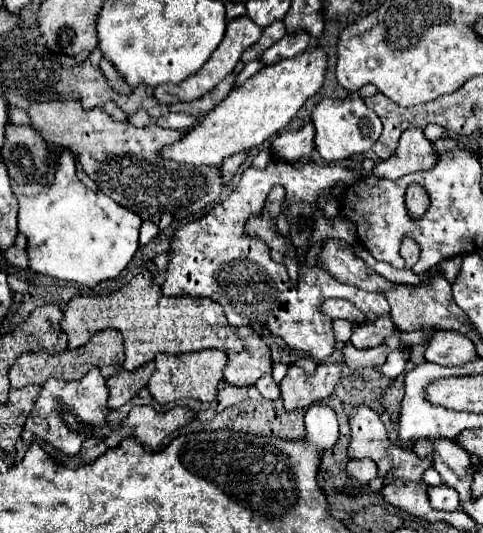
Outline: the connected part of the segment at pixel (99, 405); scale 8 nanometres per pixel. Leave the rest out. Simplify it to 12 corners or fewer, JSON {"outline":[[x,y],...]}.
{"outline":[[98,368],[48,380],[24,428],[68,456],[98,436],[108,388]]}

